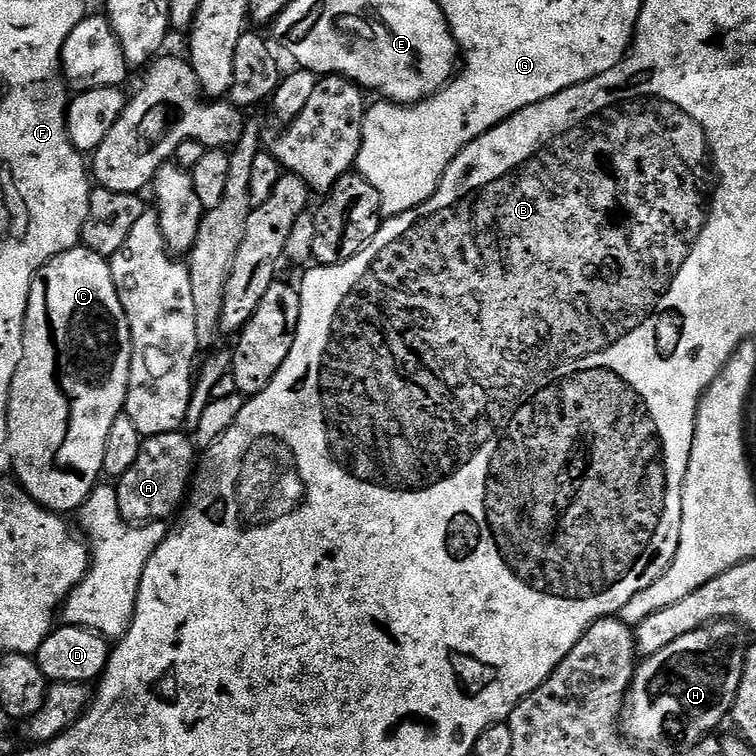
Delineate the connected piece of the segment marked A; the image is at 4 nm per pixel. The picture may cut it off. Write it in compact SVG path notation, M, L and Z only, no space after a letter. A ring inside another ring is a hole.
M183 431L141 439L138 459L115 481L122 518L133 524L168 522L181 511L198 464L198 451Z

